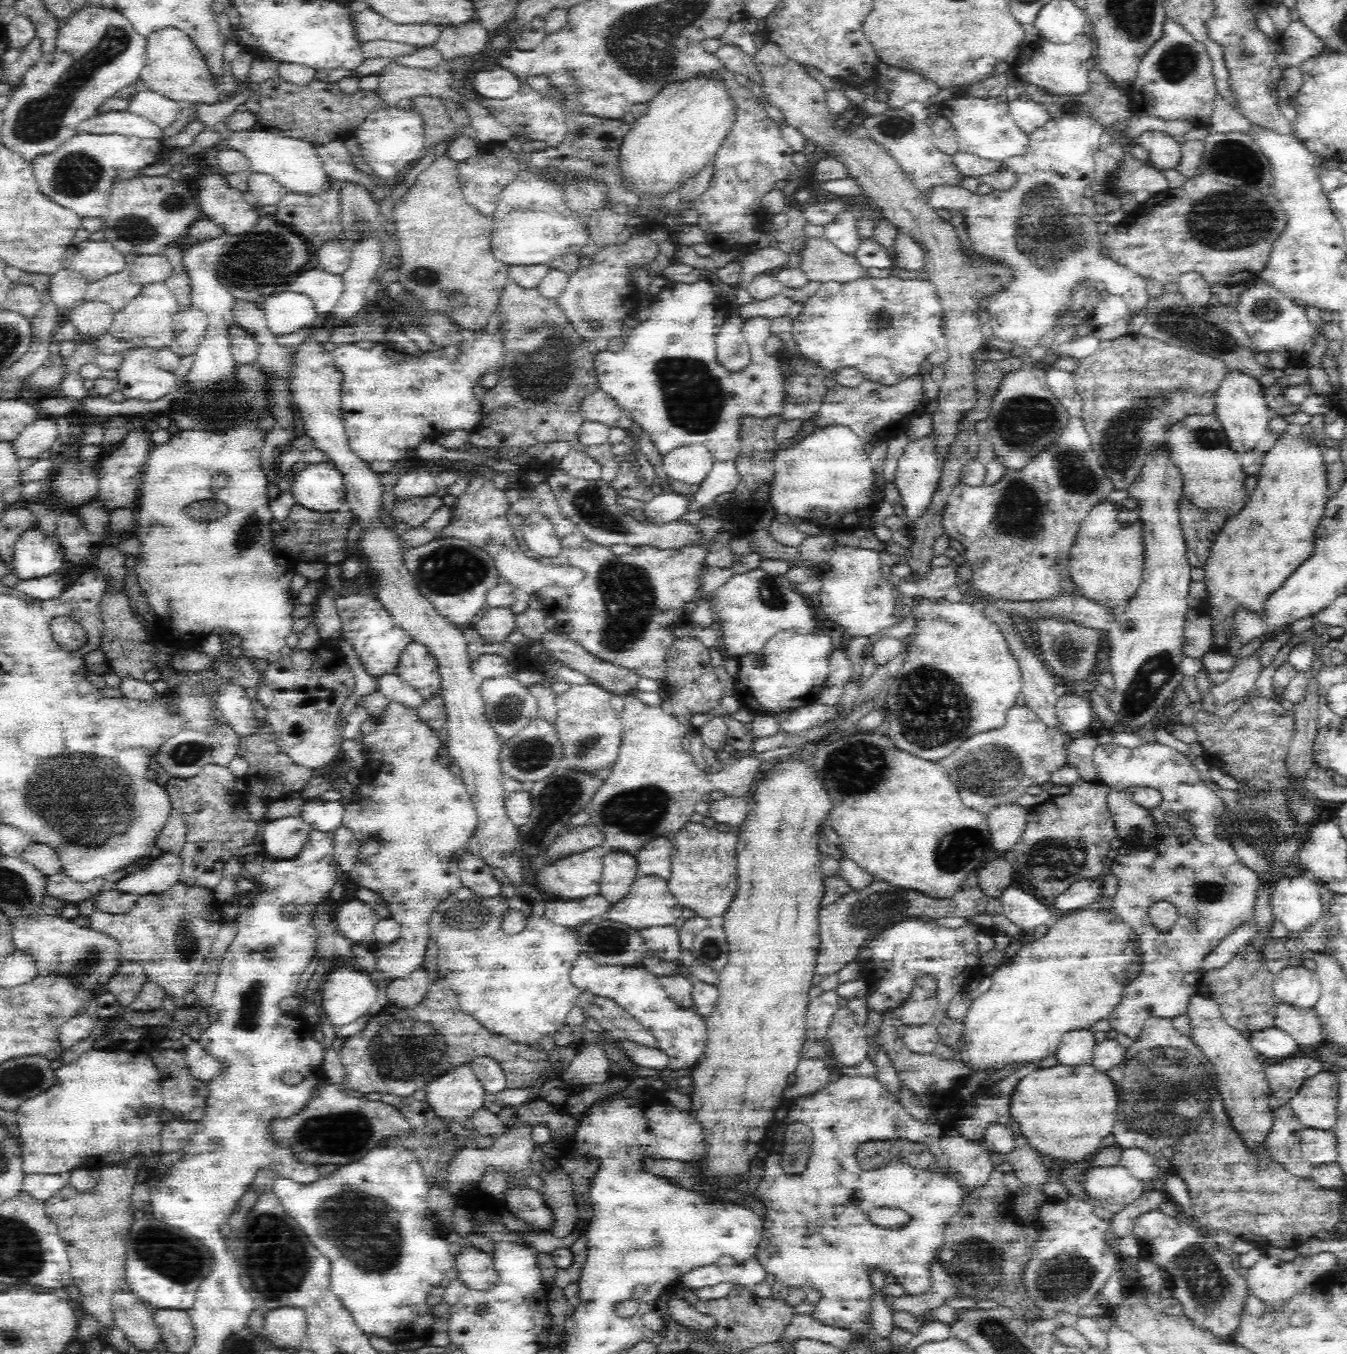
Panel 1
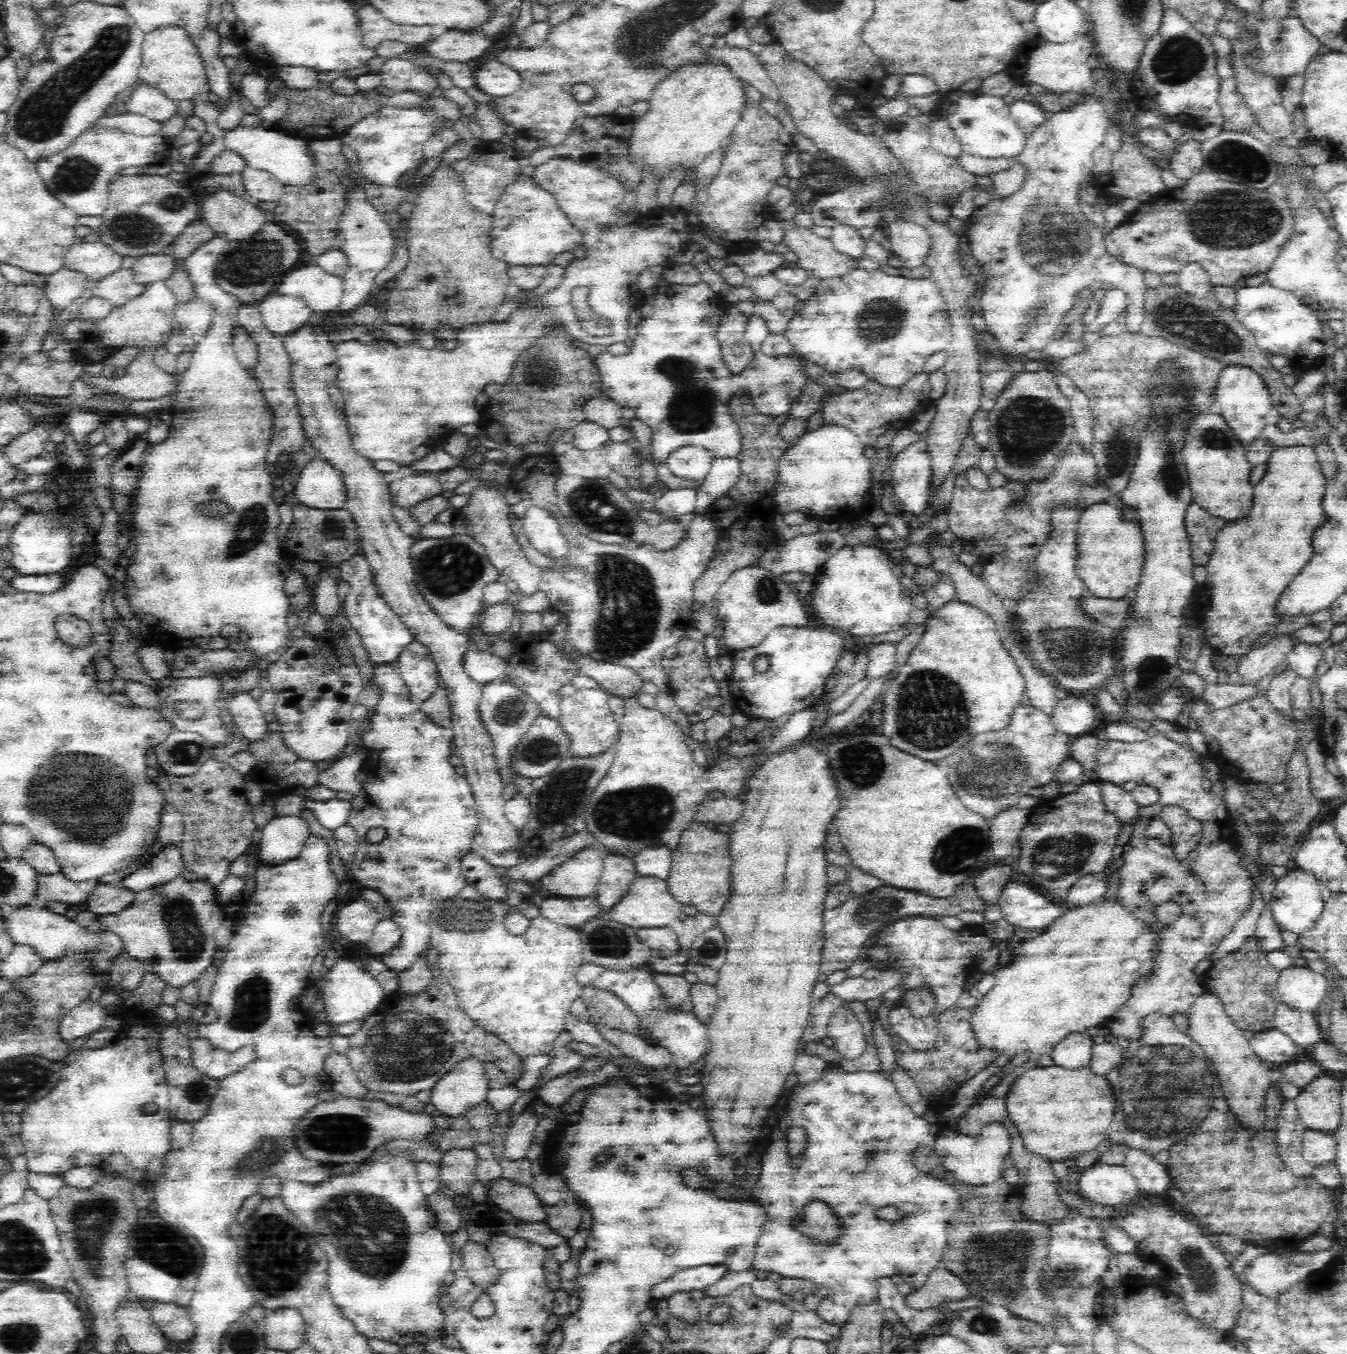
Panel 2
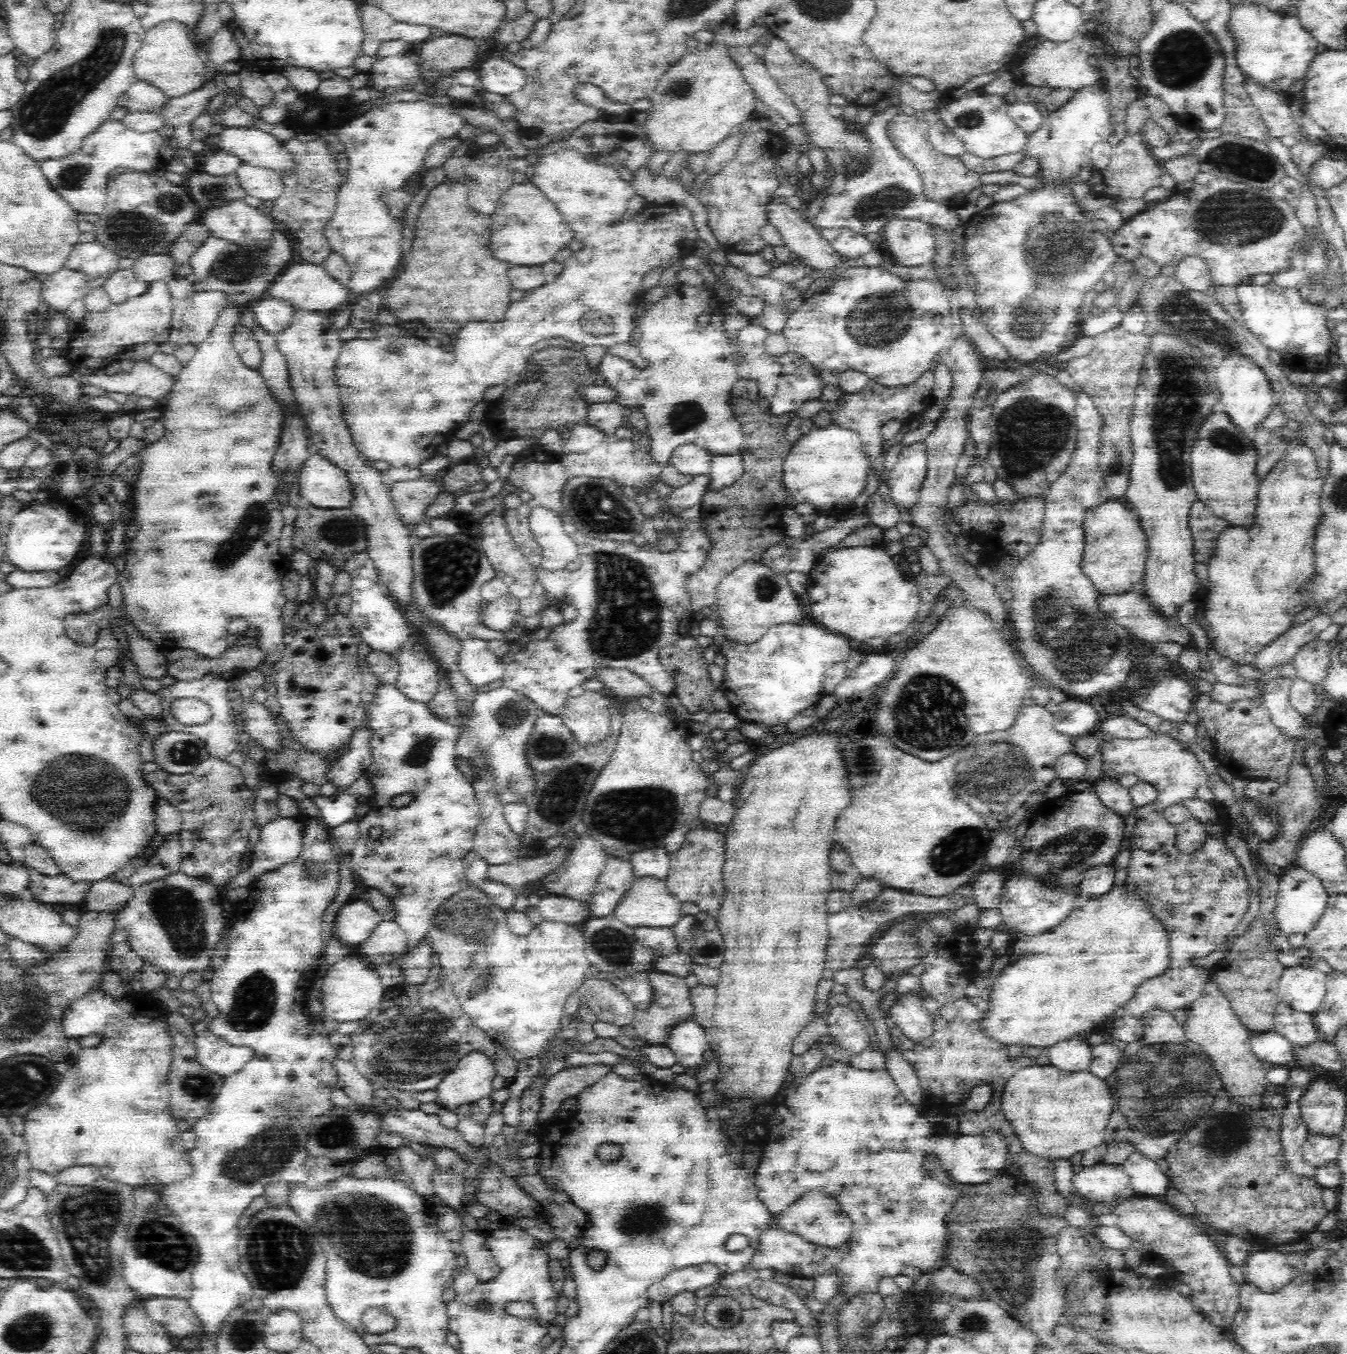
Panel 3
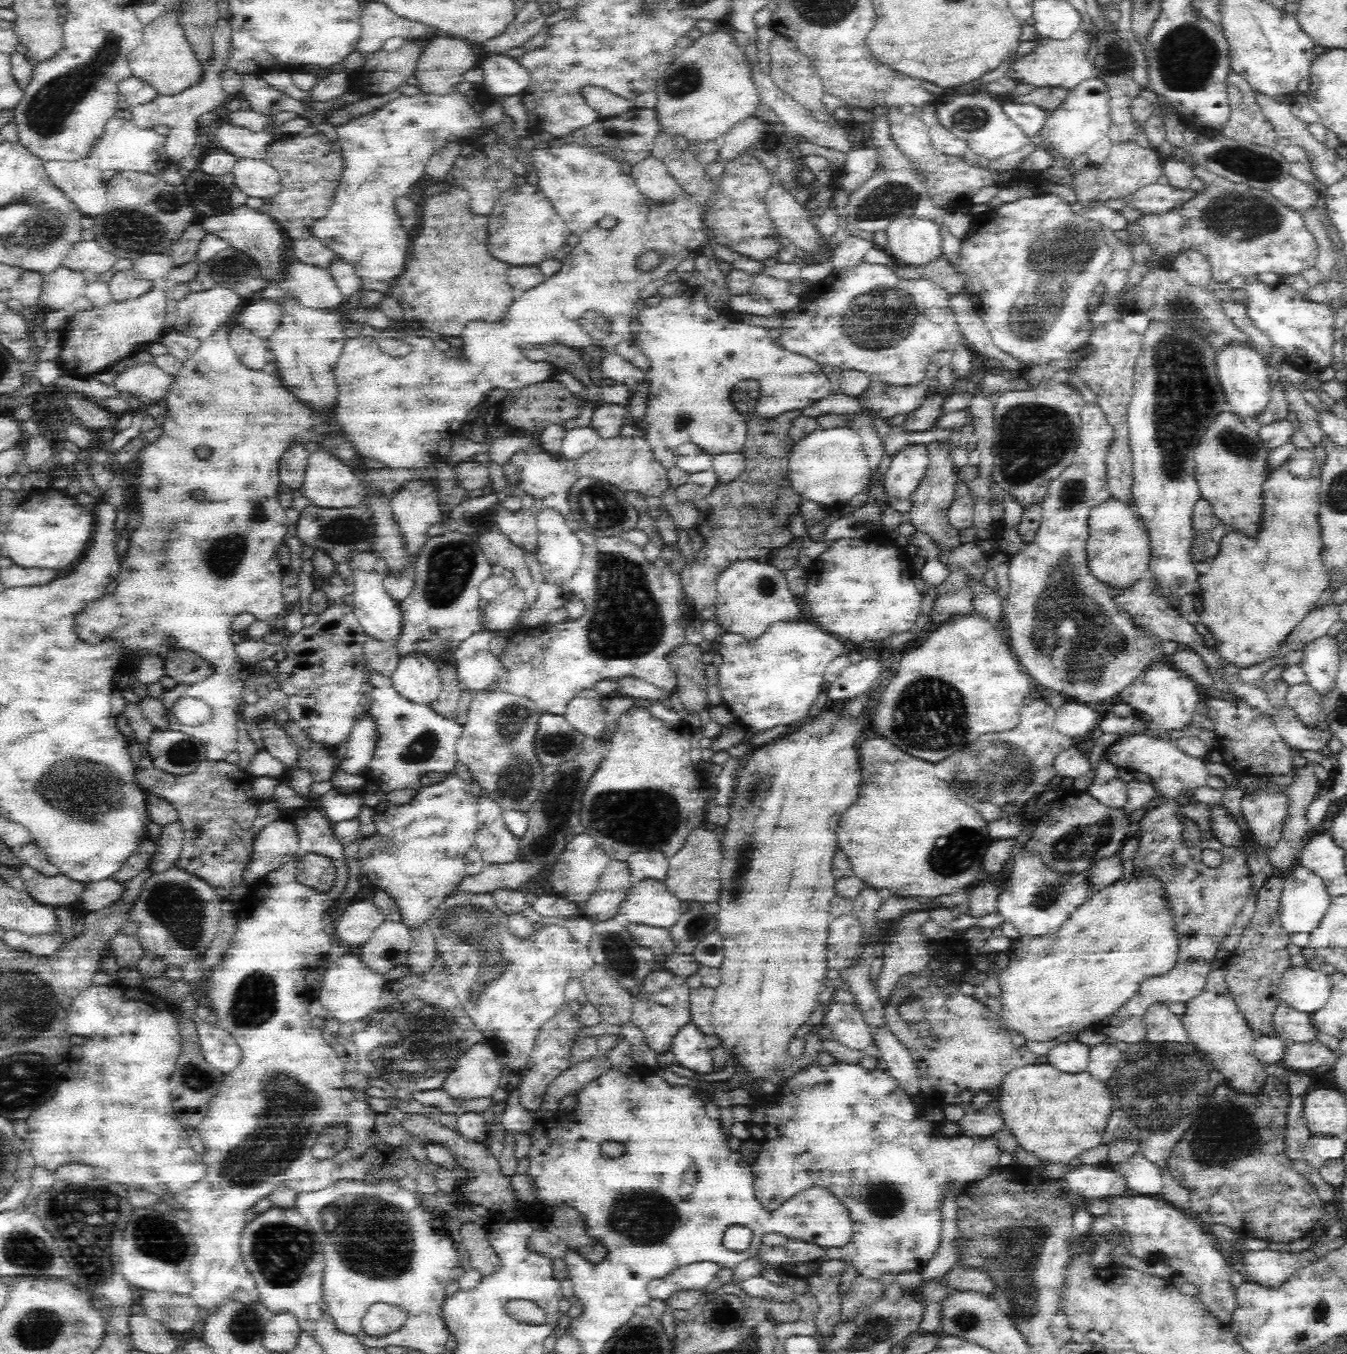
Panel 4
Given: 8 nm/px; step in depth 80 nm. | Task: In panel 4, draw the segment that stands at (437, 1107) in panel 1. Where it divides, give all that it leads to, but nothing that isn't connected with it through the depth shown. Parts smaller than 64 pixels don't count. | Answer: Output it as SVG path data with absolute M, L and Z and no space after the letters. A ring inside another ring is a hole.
M474 1043L455 1063L450 1078L441 1088L452 1098L488 1098L498 1090L505 1070L501 1055L491 1044Z

